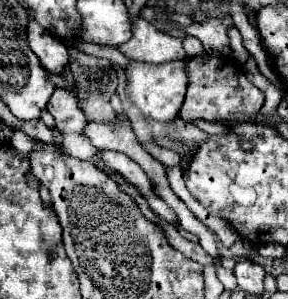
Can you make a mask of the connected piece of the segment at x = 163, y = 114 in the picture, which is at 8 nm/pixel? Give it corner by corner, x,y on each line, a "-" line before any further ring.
135,59
129,61
129,65
125,67
129,99
147,119
155,119
161,123
175,121
179,115
179,109
183,105
185,91
187,91
187,75
183,69
185,69
183,59
175,59
171,63
161,63
161,65
135,61

